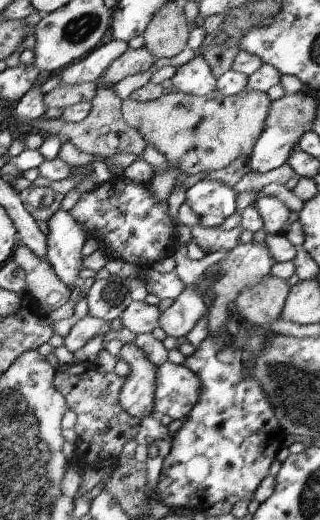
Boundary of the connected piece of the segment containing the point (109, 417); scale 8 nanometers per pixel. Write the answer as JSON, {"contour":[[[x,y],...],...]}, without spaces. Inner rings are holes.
{"contour":[[[87,361],[74,362],[55,369],[53,386],[63,396],[66,407],[77,416],[72,429],[76,438],[79,438],[77,439],[79,454],[83,460],[89,462],[89,468],[96,468],[99,462],[106,458],[115,458],[121,452],[123,444],[131,438],[136,444],[149,446],[154,440],[161,440],[168,434],[167,427],[162,426],[153,416],[139,419],[123,411],[117,400],[123,382],[125,382],[123,377],[116,376],[113,372],[103,374]],[[91,460],[95,463],[92,464]]]}

